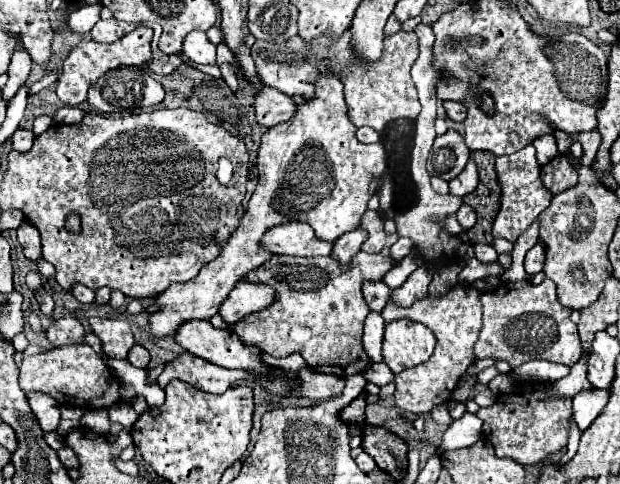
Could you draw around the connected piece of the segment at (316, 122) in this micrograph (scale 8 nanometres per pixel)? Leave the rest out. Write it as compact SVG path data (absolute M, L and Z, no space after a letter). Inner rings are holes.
M321 76L315 86L315 98L299 106L295 118L269 128L263 134L257 156L257 188L241 224L223 246L219 258L209 262L191 282L171 284L155 298L157 306L161 306L161 312L149 316L151 332L155 336L173 336L179 324L193 318L211 320L219 312L231 288L247 276L247 272L269 260L269 252L261 248L261 236L269 228L291 220L319 222L313 230L327 242L335 242L345 232L359 228L367 202L379 190L381 174L387 168L385 150L381 142L361 144L355 138L357 128L347 116L343 84L335 76ZM321 222L325 222L325 226L321 226Z

